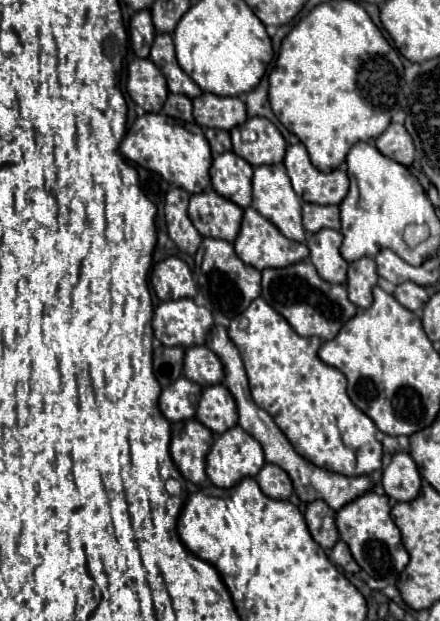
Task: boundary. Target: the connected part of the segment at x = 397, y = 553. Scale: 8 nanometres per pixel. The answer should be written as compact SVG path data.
M366 491L354 501L346 503L336 513L336 527L340 533L340 539L346 541L350 547L356 563L360 569L364 569L370 577L398 577L400 571L408 563L408 553L404 551L404 545L400 543L400 531L394 525L390 517L390 505L386 495L378 495L376 491Z

